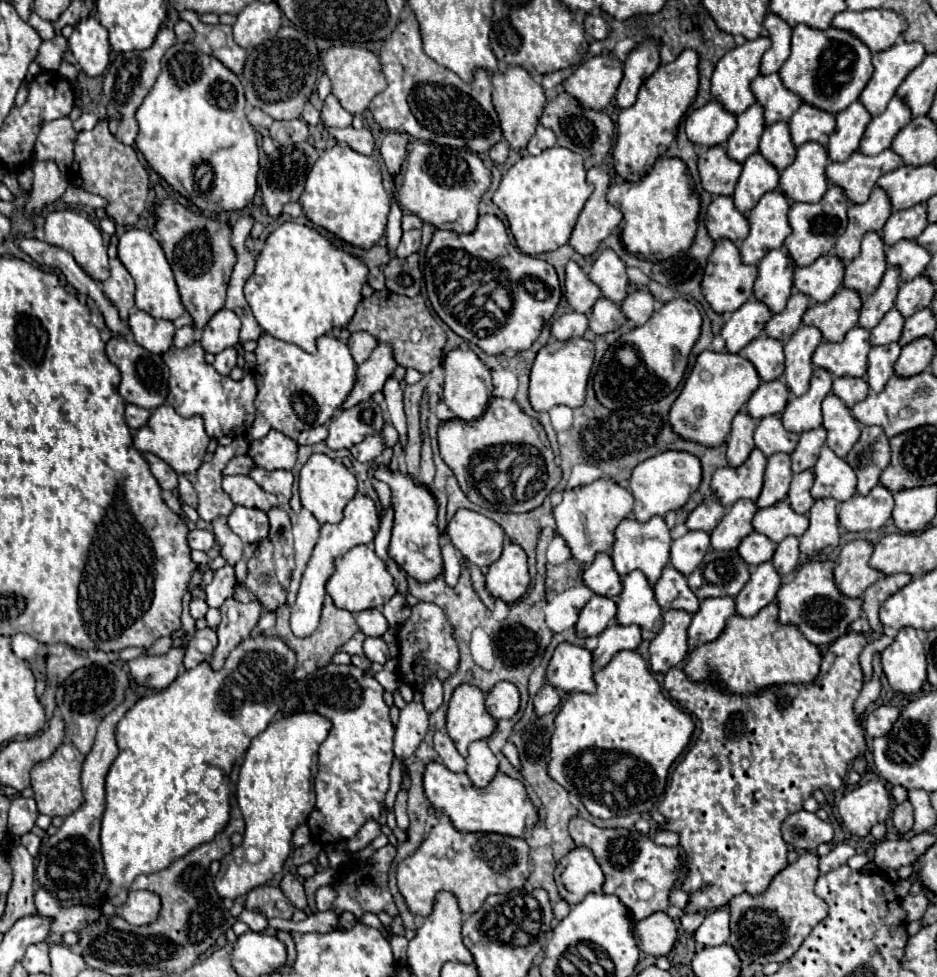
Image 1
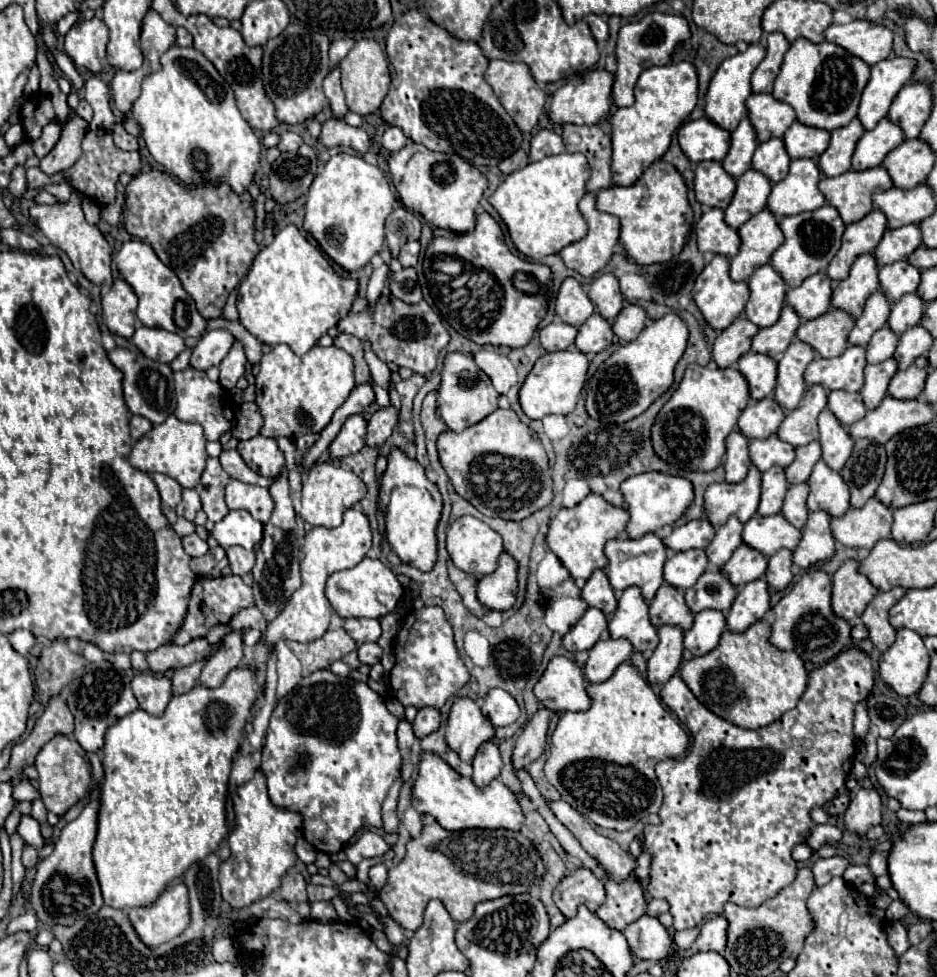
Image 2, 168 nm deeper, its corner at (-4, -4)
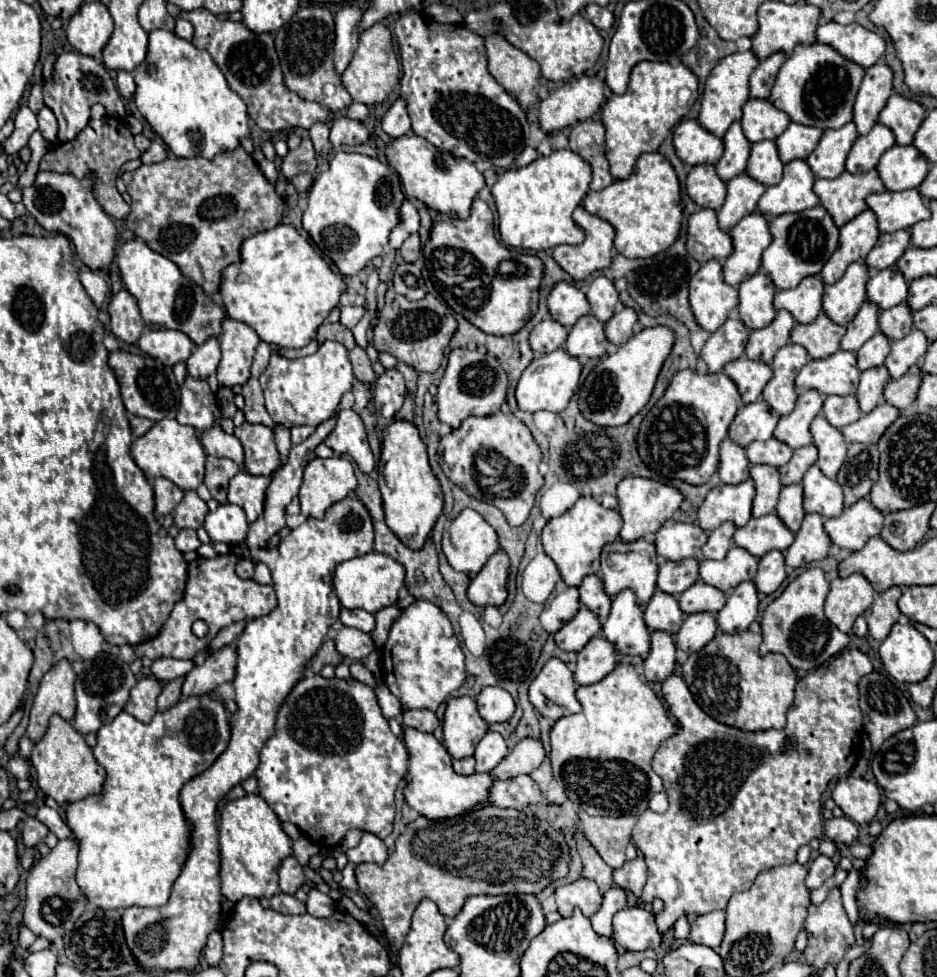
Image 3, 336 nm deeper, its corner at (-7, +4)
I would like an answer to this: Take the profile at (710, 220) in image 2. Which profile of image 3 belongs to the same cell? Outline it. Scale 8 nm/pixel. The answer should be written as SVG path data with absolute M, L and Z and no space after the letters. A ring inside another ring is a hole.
M701 208L689 218L687 250L699 262L707 262L711 258L725 260L733 252L733 240L727 230L719 228L715 210ZM699 246L703 250L699 250Z

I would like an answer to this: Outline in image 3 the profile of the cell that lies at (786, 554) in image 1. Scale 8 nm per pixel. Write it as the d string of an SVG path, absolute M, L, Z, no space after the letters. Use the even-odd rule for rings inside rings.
M771 550L765 556L761 556L759 562L759 572L755 576L755 586L759 592L771 594L775 592L783 580L785 580L787 572L785 572L785 556L781 550Z

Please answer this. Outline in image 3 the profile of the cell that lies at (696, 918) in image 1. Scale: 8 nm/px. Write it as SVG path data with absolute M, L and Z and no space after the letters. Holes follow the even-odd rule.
M681 916L681 918L675 922L673 930L675 930L675 938L679 938L679 940L687 940L687 938L689 938L689 934L691 934L689 918L687 918L687 916Z

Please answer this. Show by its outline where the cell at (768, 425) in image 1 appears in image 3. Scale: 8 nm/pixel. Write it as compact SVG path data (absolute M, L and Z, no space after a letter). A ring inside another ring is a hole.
M769 438L765 442L751 442L747 448L747 458L751 464L771 464L781 468L791 460L793 448L777 438Z

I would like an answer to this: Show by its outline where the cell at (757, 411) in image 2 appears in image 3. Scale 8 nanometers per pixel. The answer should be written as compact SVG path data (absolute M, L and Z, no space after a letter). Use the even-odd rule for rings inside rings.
M765 400L743 404L729 428L729 438L741 446L753 440L769 440L779 422L779 416Z

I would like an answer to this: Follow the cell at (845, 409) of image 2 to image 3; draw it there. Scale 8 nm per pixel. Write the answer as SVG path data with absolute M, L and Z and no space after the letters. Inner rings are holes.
M855 394L849 396L827 396L823 402L823 414L835 428L843 428L861 418L861 408Z

